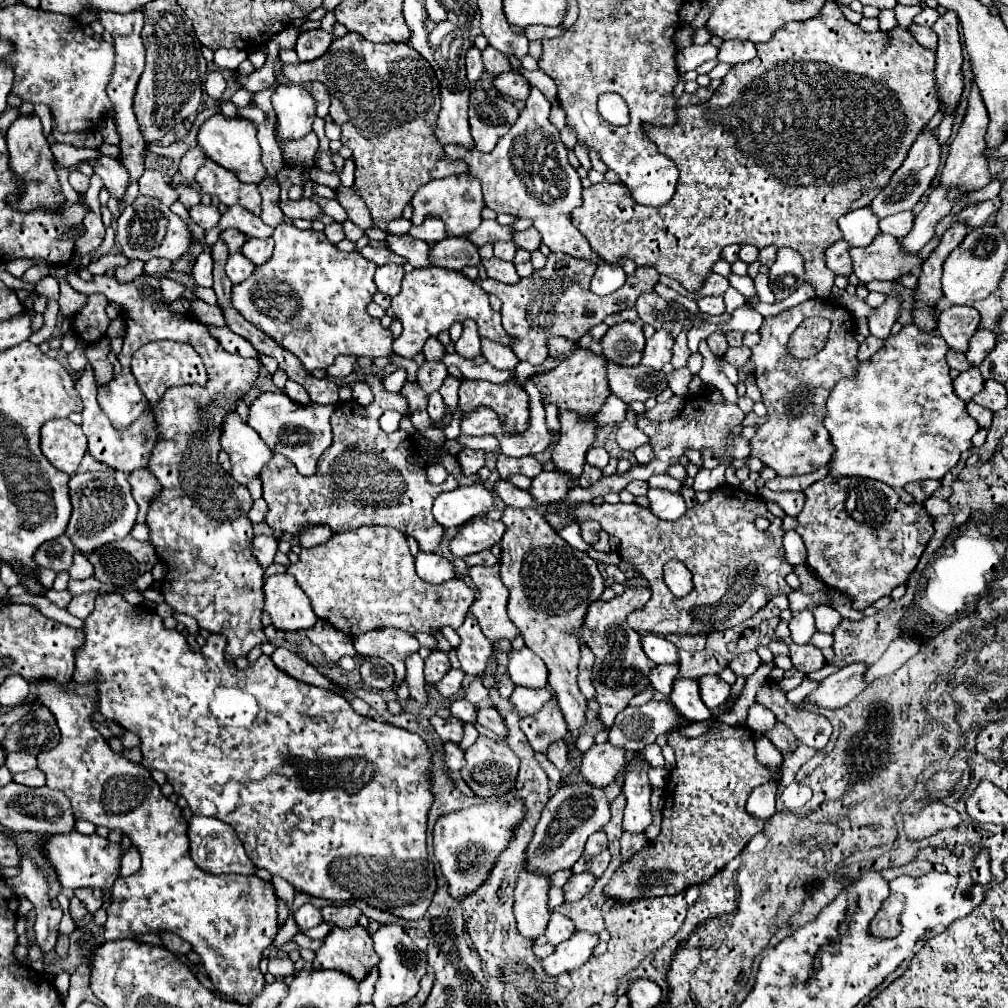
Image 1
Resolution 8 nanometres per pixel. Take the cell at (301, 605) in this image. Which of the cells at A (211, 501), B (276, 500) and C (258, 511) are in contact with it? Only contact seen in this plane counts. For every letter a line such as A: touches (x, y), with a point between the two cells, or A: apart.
A: touches (263, 595)
B: apart
C: apart

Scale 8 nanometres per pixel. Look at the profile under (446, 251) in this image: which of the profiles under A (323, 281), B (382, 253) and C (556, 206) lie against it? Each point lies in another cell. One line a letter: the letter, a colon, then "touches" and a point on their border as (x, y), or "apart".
A: apart
B: apart
C: apart

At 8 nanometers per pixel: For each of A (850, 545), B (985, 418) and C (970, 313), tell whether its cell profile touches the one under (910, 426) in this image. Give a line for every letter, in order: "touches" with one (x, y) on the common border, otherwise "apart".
A: touches (864, 477)
B: touches (971, 416)
C: touches (943, 338)

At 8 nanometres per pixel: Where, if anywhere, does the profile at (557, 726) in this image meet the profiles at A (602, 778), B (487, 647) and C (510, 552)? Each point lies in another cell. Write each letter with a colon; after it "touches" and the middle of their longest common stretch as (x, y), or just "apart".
A: apart
B: apart
C: touches (562, 714)

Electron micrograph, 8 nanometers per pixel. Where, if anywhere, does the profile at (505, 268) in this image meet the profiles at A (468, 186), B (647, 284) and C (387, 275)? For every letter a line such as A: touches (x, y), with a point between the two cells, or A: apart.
A: apart
B: touches (503, 282)
C: apart

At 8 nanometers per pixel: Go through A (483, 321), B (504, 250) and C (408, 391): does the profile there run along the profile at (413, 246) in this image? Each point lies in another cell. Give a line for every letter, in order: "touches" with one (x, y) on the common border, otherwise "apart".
A: touches (423, 267)
B: apart
C: apart

